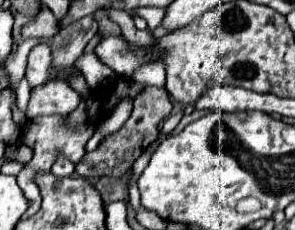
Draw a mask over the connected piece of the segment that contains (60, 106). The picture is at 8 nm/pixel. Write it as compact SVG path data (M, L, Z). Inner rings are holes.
M65 80L47 82L31 90L31 100L27 106L27 118L71 114L81 104L81 94Z

